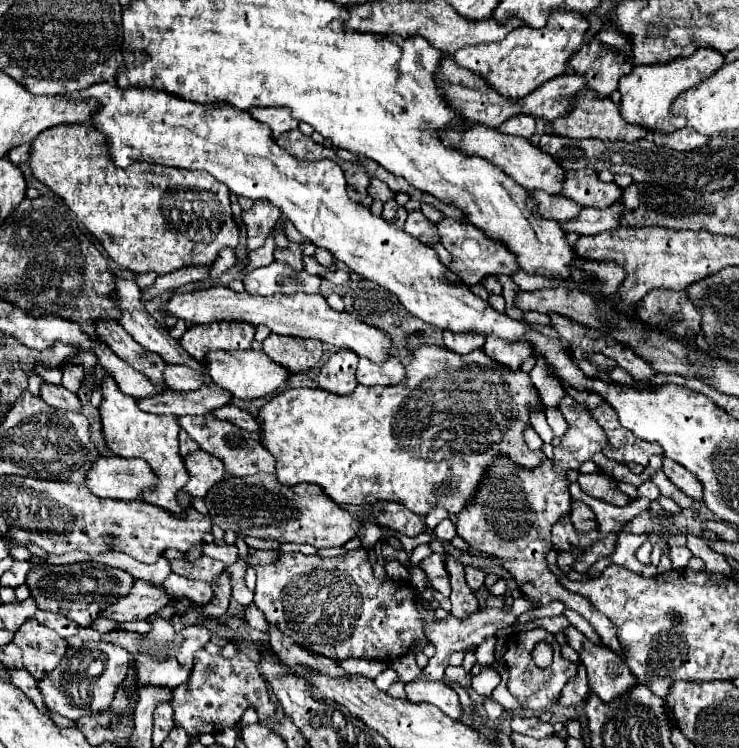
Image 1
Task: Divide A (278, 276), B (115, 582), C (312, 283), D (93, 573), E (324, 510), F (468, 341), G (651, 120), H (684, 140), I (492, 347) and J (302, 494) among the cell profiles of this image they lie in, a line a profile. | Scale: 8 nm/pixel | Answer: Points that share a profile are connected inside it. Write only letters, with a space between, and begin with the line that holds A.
A C
B D
E J
F
G
H
I

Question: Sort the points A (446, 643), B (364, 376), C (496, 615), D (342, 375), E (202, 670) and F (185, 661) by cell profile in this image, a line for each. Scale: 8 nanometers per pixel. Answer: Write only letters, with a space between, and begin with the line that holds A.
A C
B
D
E
F

